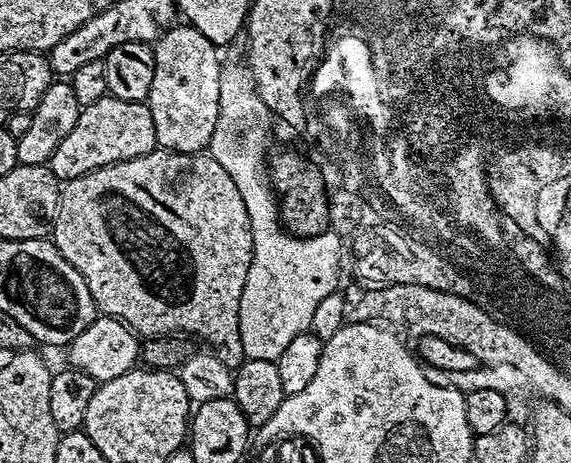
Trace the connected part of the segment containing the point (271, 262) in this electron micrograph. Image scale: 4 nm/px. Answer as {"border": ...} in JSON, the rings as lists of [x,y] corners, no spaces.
{"border":[[[237,39],[225,44],[221,52],[220,101],[216,126],[209,139],[207,154],[219,162],[240,190],[248,212],[253,235],[253,259],[249,266],[248,280],[240,299],[240,335],[247,359],[275,361],[288,347],[293,337],[311,328],[314,311],[328,295],[337,292],[340,279],[340,263],[344,242],[333,231],[319,235],[296,236],[286,231],[281,224],[280,205],[270,182],[268,149],[272,141],[272,118],[274,113],[255,89],[255,75],[249,65],[249,50],[245,40]]]}

